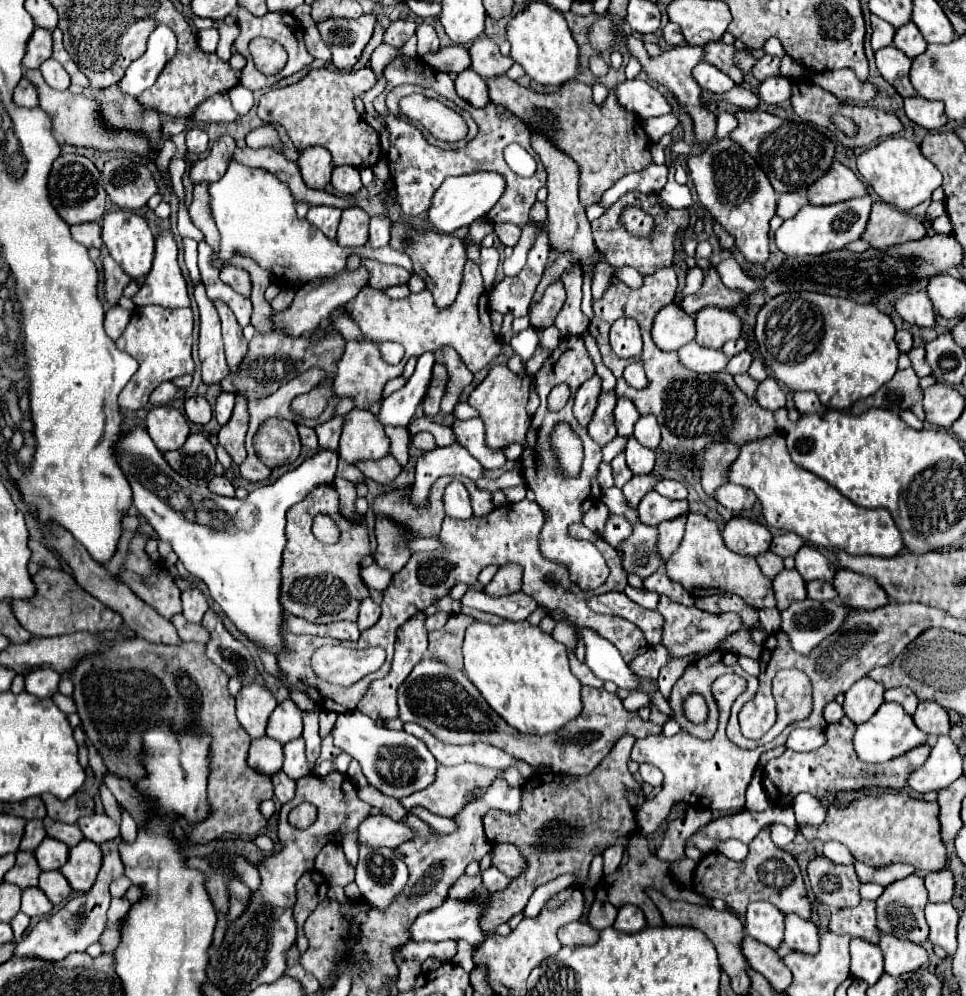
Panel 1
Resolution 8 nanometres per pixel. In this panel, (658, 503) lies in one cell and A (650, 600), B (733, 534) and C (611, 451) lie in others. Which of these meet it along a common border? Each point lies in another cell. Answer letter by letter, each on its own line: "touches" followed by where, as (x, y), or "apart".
A: apart
B: apart
C: apart

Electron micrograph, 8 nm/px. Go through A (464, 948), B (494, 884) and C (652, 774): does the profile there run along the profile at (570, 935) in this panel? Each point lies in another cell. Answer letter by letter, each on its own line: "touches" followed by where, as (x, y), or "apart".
A: apart
B: apart
C: apart

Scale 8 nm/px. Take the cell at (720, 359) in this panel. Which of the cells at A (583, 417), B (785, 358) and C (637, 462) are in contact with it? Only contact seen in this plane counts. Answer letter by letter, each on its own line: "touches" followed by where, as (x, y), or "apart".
A: apart
B: apart
C: apart

